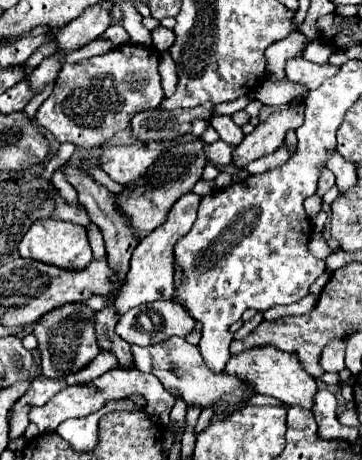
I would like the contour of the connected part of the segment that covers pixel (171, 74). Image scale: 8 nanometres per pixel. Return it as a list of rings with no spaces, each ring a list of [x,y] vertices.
[[[161,54],[159,59],[159,73],[162,78],[162,88],[165,98],[173,95],[177,88],[177,67],[170,54]]]

